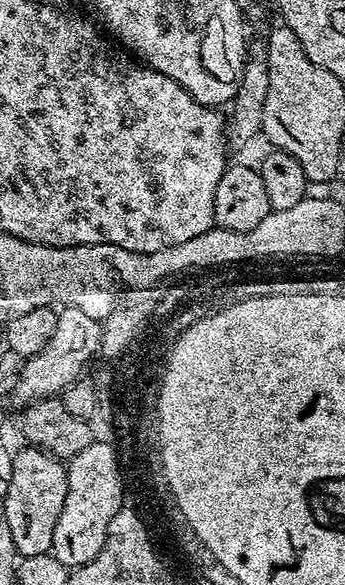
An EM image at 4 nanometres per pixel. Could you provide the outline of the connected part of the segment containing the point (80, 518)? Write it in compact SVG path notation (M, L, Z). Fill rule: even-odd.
M97 439L81 455L72 457L67 465L67 494L65 507L61 507L61 519L57 519L57 531L53 533L51 553L62 565L78 567L89 563L103 549L103 544L109 531L109 523L113 515L124 504L123 485L125 485L124 470L120 464L120 450L115 450L109 442Z

